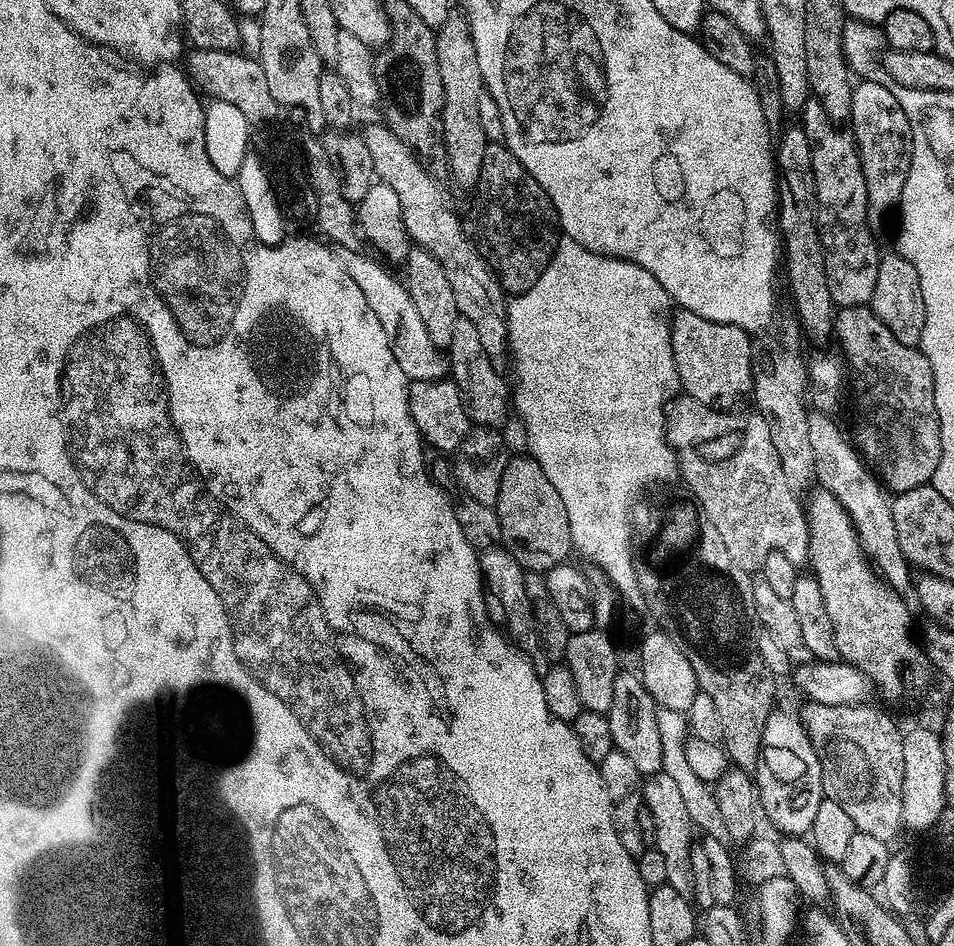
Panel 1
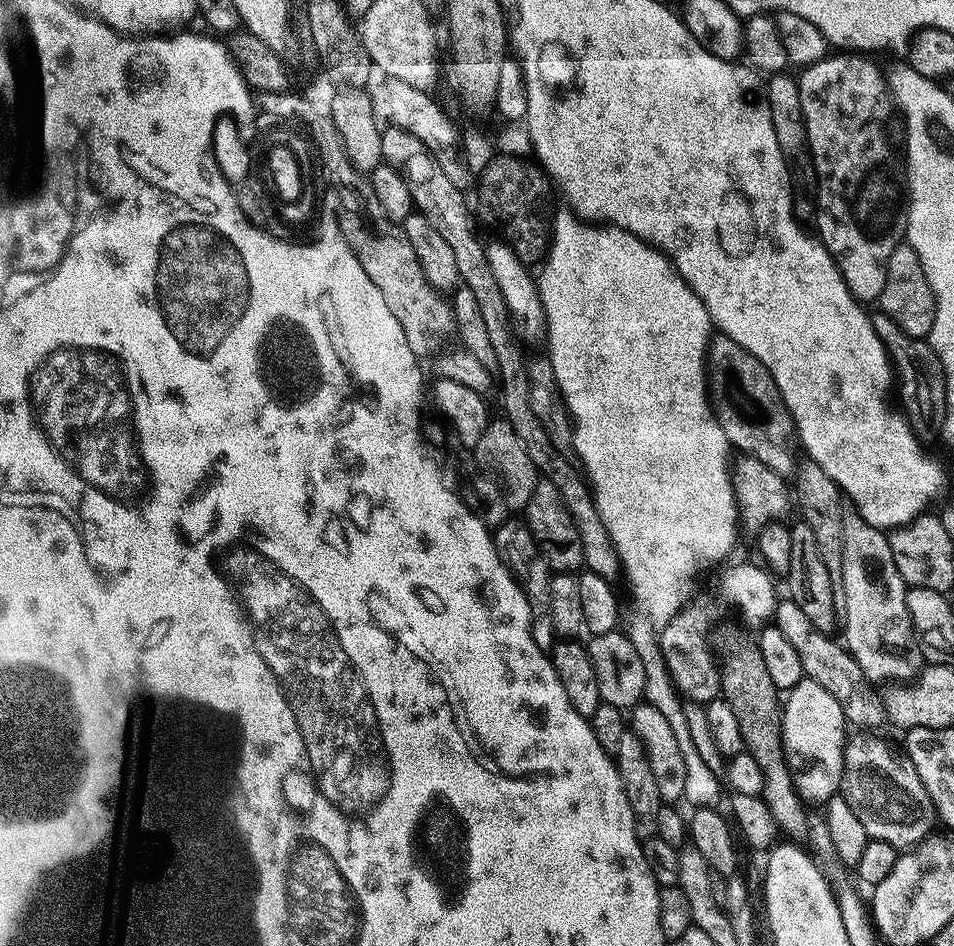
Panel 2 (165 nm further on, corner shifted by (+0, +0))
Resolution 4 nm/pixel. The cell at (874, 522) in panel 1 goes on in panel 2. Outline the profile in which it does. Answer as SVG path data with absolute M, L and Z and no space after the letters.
M852 514L845 519L844 522L844 549L842 550L842 582L839 587L842 589L842 632L844 628L844 636L842 635L842 643L848 649L850 655L858 662L858 666L862 670L865 680L869 682L877 682L876 680L888 680L886 682L908 682L920 675L925 667L926 661L920 642L916 638L916 629L910 618L910 610L906 606L906 598L908 597L909 587L905 584L902 574L898 574L898 566L894 564L894 554L890 550L890 542L887 535L881 529L867 524L863 517L859 514Z

